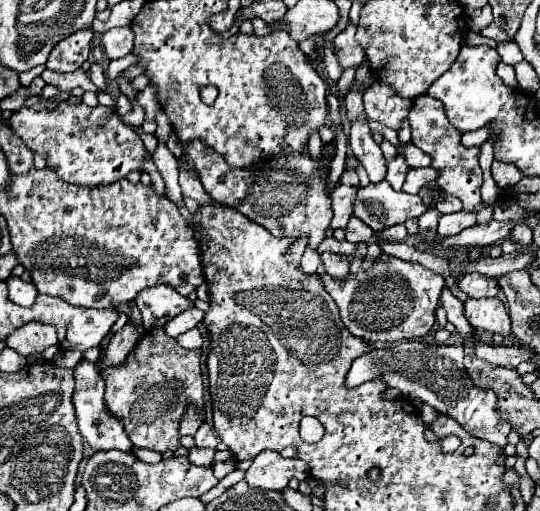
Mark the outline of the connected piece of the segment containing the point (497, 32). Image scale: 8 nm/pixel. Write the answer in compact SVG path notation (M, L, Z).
M491 22L489 26L485 26L479 34L487 36L487 38L493 38L495 42L511 42L511 40L513 40L513 38L509 38L509 36L505 34L505 30L503 30L501 26L497 26L495 22Z

